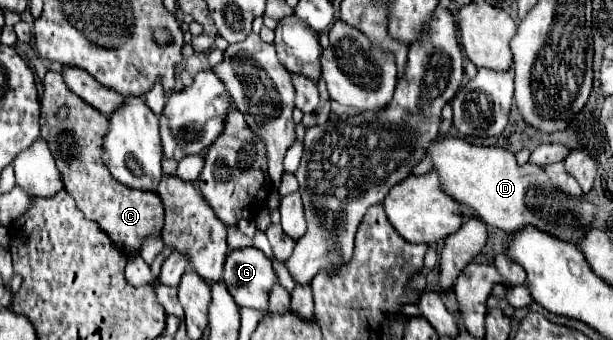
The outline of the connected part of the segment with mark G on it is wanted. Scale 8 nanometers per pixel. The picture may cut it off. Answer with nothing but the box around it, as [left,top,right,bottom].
[222,247,278,311]

